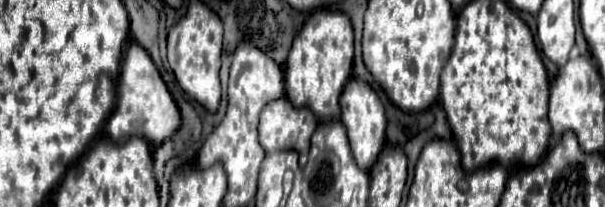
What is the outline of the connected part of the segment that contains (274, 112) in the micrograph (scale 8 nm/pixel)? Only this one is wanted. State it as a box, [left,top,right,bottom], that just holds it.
[260,97,316,159]

